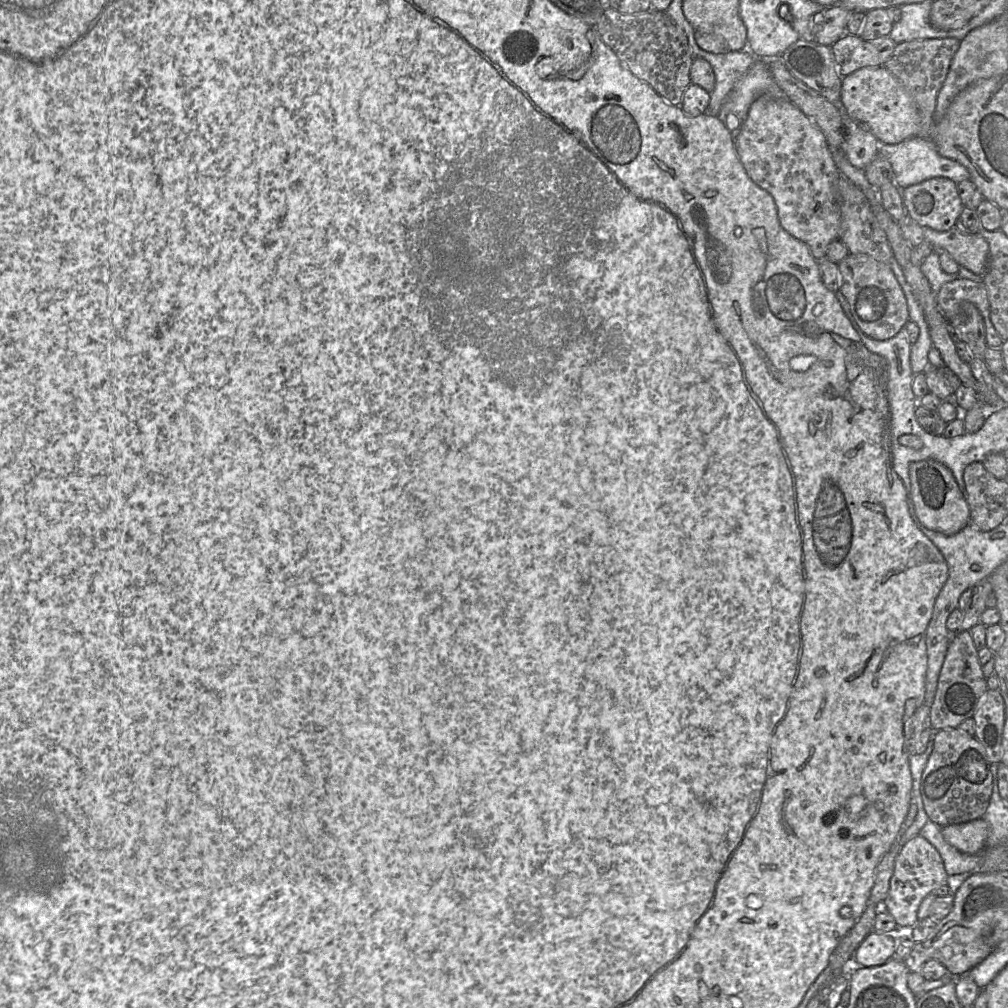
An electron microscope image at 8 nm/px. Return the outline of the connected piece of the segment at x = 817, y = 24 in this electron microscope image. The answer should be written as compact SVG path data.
M838 6L826 7L808 22L801 39L825 46L832 46L847 33L847 23L852 12Z

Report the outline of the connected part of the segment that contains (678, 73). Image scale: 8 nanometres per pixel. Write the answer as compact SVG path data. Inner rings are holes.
M608 8L595 27L603 42L638 79L648 83L669 104L681 106L684 92L692 83L690 68L695 57L684 31L665 12L650 9L624 14Z

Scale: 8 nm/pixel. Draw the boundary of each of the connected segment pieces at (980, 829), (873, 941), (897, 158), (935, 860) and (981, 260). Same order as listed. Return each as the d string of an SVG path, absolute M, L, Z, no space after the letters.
M983 818L942 826L943 838L962 853L974 855L986 847L989 826Z
M872 931L856 949L853 961L862 967L880 966L894 957L895 947L894 937Z
M913 137L898 144L880 144L879 153L891 164L894 172L894 182L901 190L936 177L949 178L956 184L970 179L968 169L955 160L941 156L936 145L930 139Z
M919 834L907 841L899 850L893 874L889 880L889 890L882 903L882 909L895 920L898 929L911 929L917 922L917 911L922 900L933 890L946 884L947 873L943 860L936 848Z
M953 226L947 231L936 231L922 227L924 241L929 242L935 250L948 253L958 264L975 274L983 275L988 266L988 242L979 233L966 233L961 228Z

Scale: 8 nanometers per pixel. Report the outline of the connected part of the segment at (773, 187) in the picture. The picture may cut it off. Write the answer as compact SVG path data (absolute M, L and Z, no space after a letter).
M757 98L735 137L737 154L751 180L774 199L780 225L809 247L816 260L826 258L828 245L839 239L842 222L837 185L840 173L823 132L790 100Z

